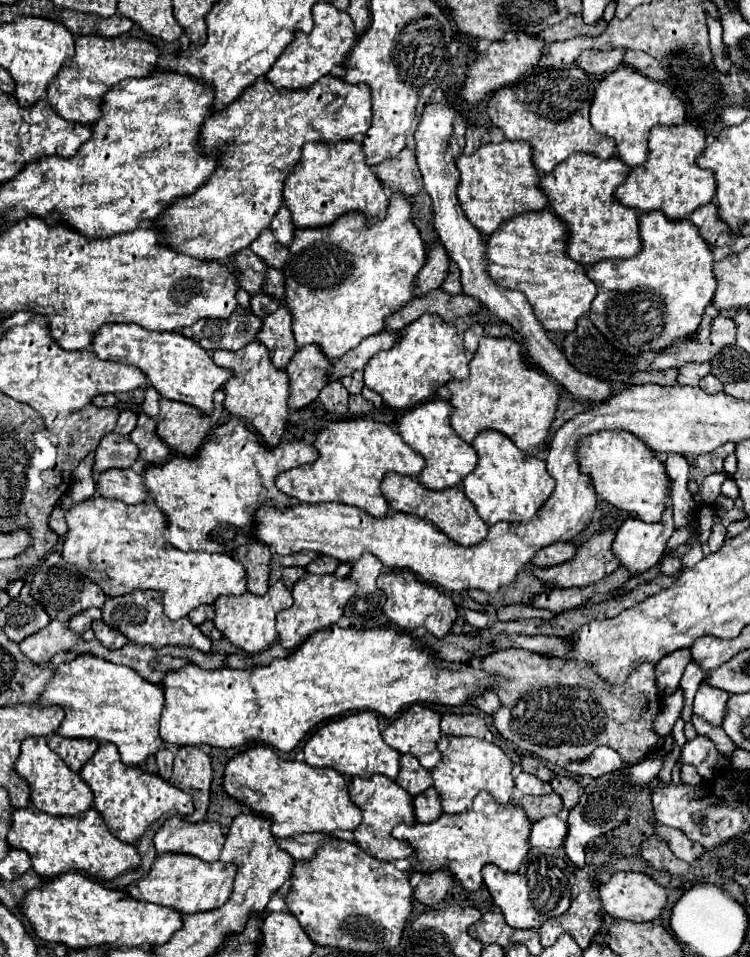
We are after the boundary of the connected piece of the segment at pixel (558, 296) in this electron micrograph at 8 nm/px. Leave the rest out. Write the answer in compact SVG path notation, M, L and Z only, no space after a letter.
M548 209L510 217L506 225L486 237L486 271L490 279L504 289L522 291L542 327L562 333L576 329L578 317L588 313L596 297L596 285L586 277L586 269L564 253L566 239L566 223Z

